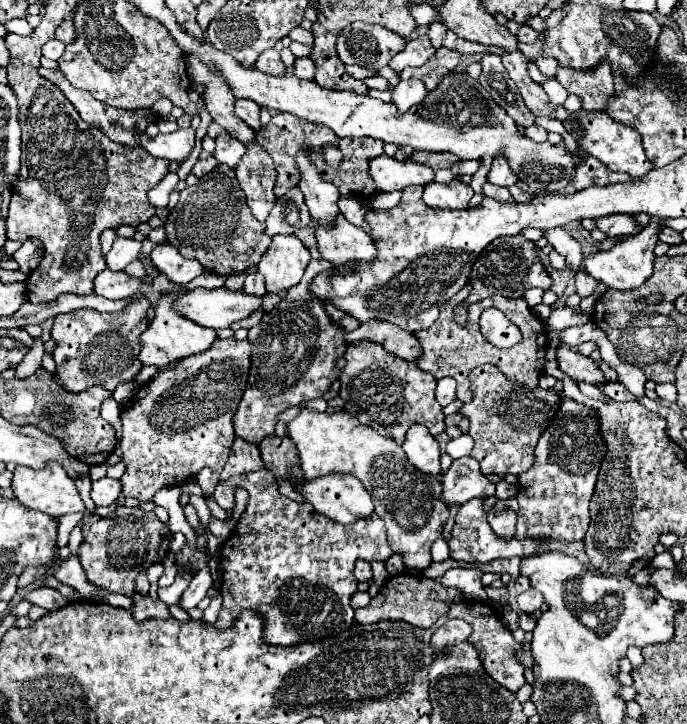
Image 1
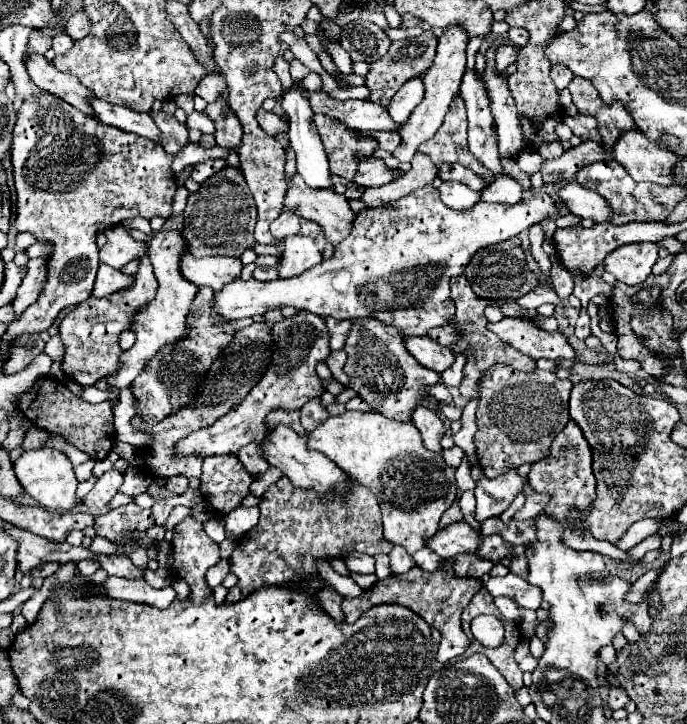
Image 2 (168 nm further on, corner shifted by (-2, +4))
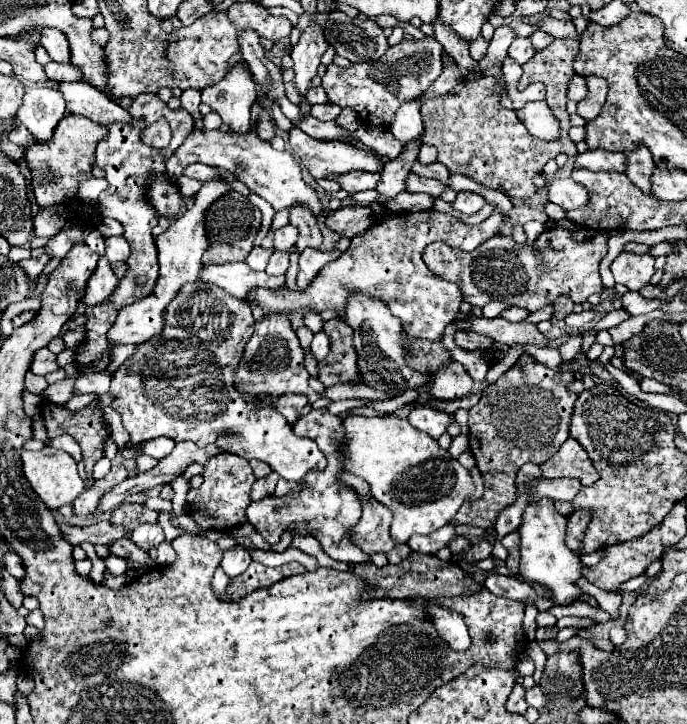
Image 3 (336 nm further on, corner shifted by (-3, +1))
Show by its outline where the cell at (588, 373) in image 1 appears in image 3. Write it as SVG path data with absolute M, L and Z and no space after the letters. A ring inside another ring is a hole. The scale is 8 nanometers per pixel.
M463 315L453 319L453 325L457 331L473 331L485 337L491 337L497 343L521 343L521 345L537 345L547 347L547 339L537 331L535 325L521 321L521 323L509 323L501 317L487 319L487 317L475 317L475 315Z

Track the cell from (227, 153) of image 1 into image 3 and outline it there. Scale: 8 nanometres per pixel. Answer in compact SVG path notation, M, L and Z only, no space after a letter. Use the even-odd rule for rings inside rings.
M239 61L229 69L229 73L215 85L209 85L201 91L203 103L215 109L223 123L229 123L231 131L245 133L249 131L249 109L257 99L255 81L249 69Z

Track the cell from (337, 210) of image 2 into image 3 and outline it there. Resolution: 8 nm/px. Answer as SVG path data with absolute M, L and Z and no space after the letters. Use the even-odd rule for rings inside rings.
M191 131L183 145L165 159L165 167L171 179L179 179L183 169L191 163L205 163L211 167L221 167L225 171L233 171L239 181L243 181L253 193L263 197L275 211L289 209L295 203L307 205L315 215L321 209L321 197L303 181L301 167L289 149L277 151L269 143L257 139L255 131L247 131L243 135L235 135L233 131Z

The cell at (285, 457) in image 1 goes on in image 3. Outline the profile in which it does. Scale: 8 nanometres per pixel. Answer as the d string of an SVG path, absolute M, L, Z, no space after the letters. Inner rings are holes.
M285 393L277 397L277 409L285 419L293 425L297 421L297 415L303 411L303 407L309 403L309 399L301 393Z

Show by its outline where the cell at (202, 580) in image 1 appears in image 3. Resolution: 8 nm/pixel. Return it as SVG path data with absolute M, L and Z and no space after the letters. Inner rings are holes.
M237 545L237 547L233 547L233 549L229 549L229 551L223 553L221 567L223 567L223 571L225 571L229 577L235 577L235 575L243 573L243 571L249 567L249 563L251 563L249 551L247 551L245 547Z

